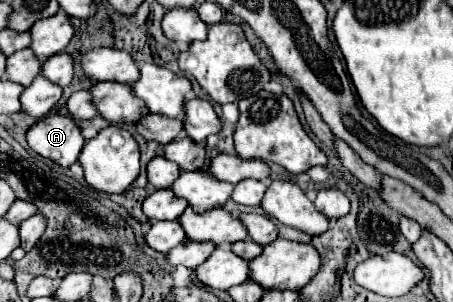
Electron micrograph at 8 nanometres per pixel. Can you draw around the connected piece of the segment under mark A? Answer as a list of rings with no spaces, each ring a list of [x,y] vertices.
[[[48,114],[28,130],[28,146],[60,166],[72,166],[84,146],[84,136],[70,116]]]

